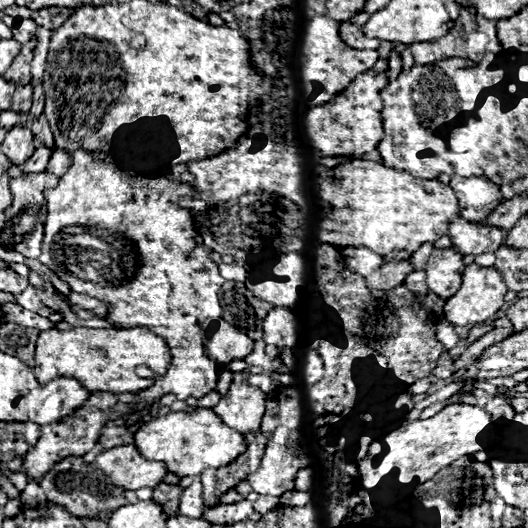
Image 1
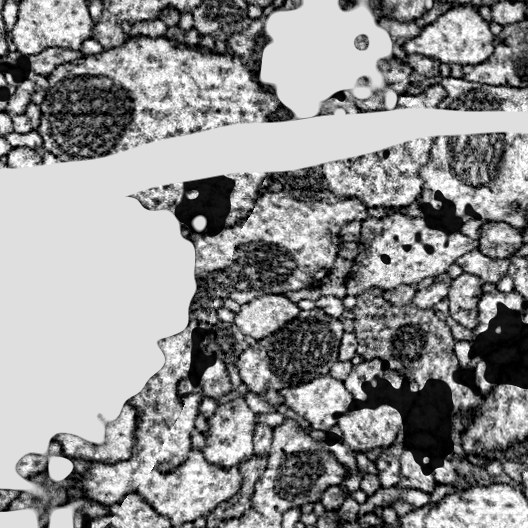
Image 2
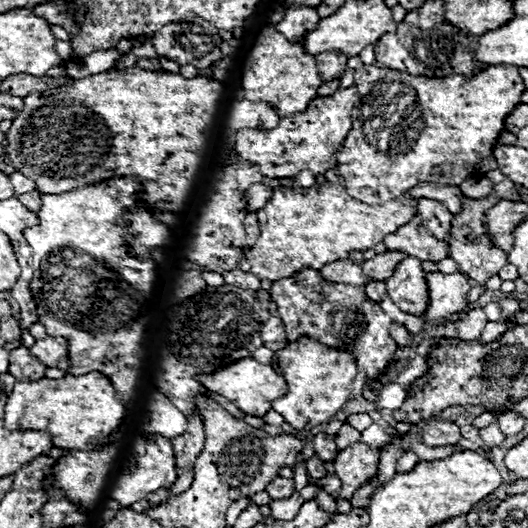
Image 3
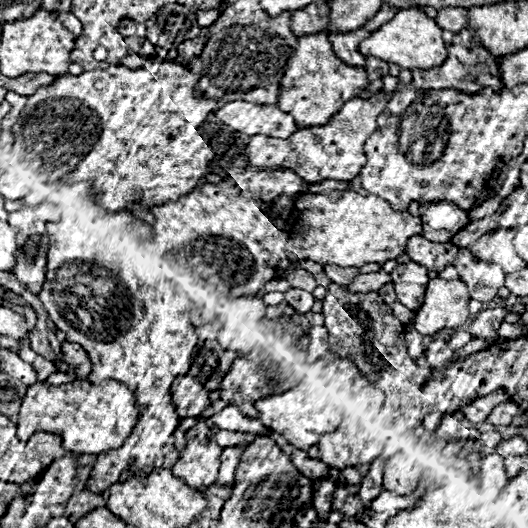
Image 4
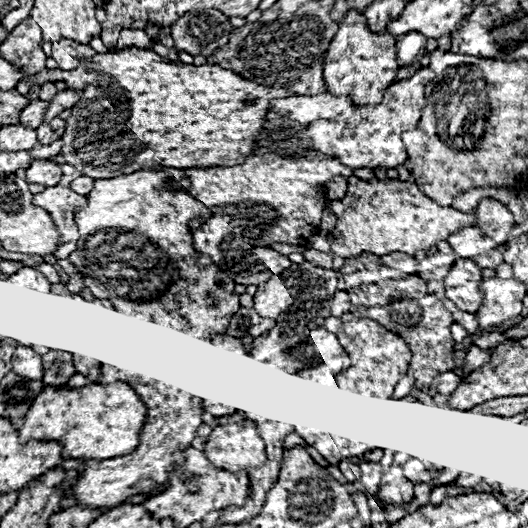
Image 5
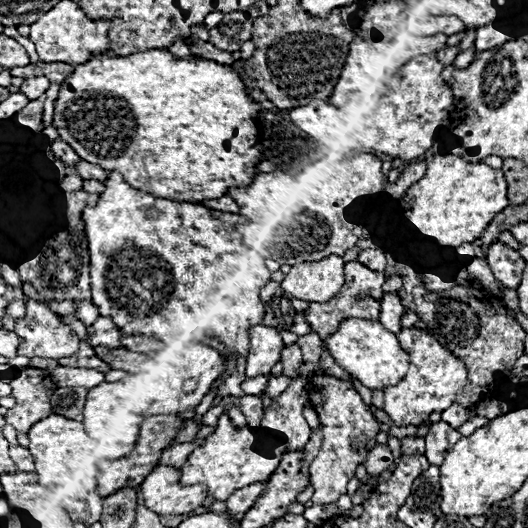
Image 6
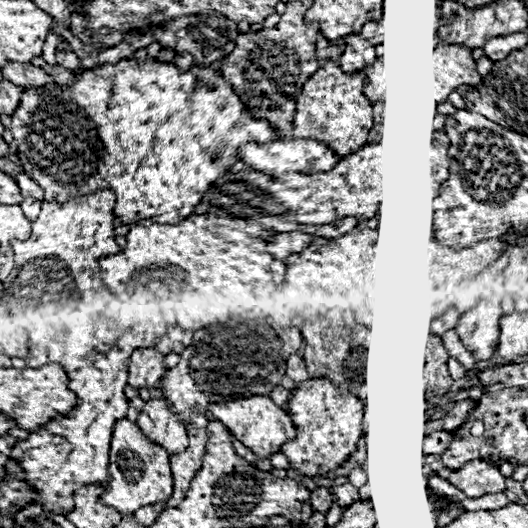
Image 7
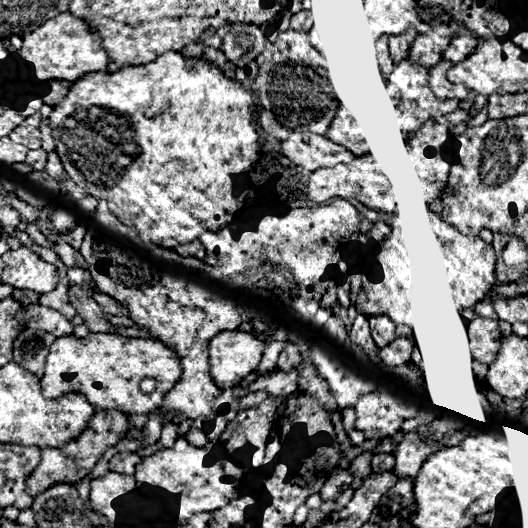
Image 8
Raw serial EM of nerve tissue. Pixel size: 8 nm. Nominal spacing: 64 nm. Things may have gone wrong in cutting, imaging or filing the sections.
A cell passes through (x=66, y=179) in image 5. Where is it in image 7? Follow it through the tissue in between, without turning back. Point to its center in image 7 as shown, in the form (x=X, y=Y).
(x=28, y=187)

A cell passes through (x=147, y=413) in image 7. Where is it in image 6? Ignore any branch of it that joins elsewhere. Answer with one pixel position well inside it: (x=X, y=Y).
(x=285, y=418)

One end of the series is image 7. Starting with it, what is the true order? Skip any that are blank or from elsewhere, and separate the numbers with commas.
7, 3, 5, 2, 4, 1, 8, 6

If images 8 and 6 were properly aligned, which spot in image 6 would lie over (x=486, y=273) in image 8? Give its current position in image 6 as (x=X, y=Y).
(x=495, y=198)

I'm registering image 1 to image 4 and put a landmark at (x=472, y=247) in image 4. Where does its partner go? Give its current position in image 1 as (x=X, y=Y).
(x=514, y=227)

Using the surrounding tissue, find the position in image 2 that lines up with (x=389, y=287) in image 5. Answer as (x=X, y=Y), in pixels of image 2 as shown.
(x=396, y=320)

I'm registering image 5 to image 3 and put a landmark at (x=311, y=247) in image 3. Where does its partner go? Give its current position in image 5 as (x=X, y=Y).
(x=379, y=237)

